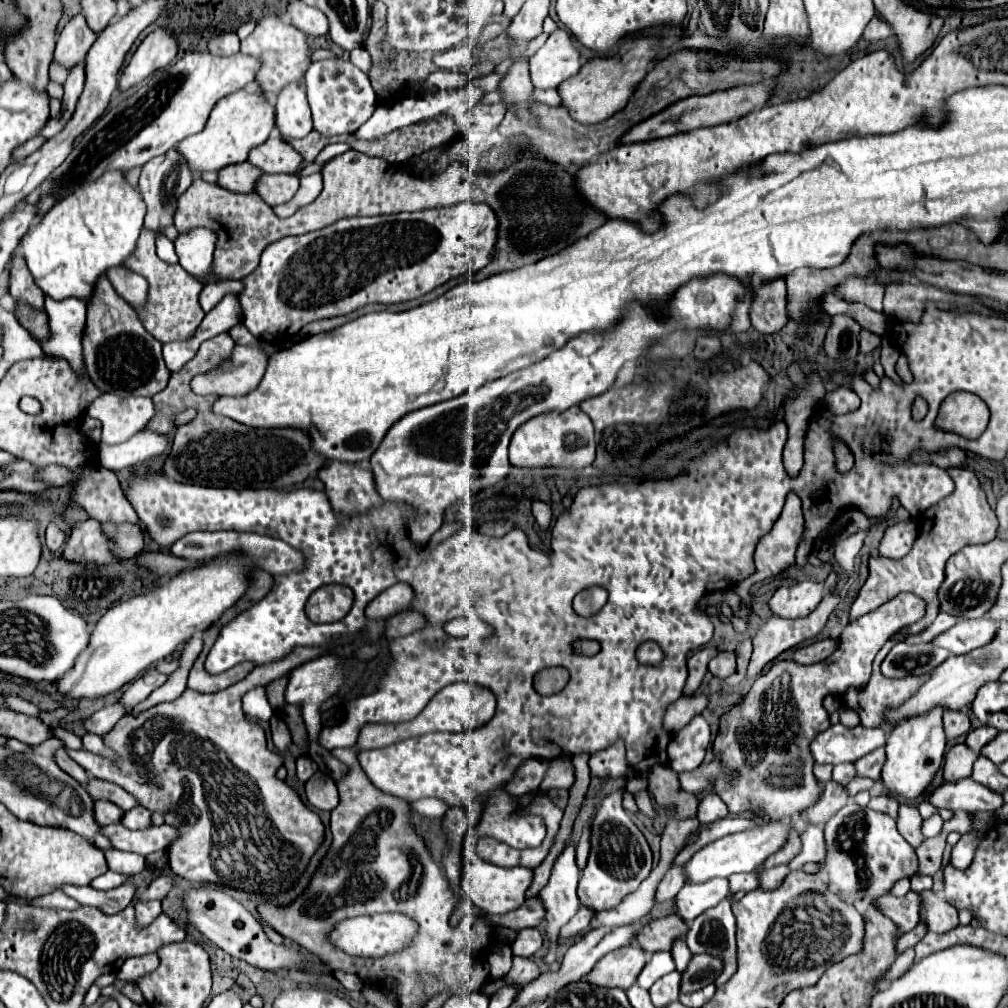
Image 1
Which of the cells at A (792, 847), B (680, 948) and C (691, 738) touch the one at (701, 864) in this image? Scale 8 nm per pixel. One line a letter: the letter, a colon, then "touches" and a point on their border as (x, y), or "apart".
A: touches (776, 851)
B: apart
C: apart

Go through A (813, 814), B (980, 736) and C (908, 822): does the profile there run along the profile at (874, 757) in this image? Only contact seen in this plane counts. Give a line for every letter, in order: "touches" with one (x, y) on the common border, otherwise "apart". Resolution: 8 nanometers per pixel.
A: apart
B: apart
C: apart

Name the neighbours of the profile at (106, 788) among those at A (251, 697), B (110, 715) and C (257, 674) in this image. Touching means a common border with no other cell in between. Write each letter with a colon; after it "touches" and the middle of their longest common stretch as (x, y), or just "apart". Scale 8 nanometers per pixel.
A: apart
B: apart
C: touches (117, 785)

